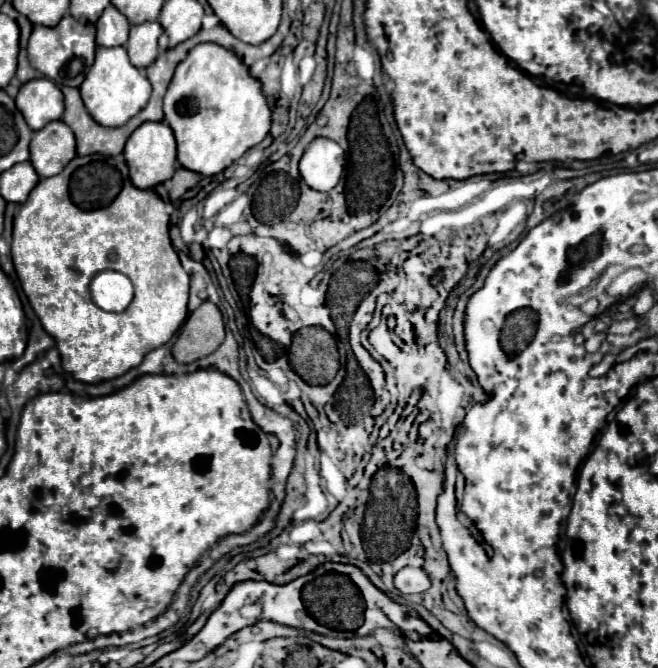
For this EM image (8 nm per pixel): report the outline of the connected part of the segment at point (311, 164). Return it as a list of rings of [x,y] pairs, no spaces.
[[[316,137],[300,159],[300,177],[316,191],[330,191],[344,169],[342,147],[326,137]]]

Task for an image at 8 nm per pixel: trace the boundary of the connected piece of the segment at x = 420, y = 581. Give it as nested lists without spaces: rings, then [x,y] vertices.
[[[404,567],[404,569],[400,569],[396,573],[394,587],[404,595],[422,593],[422,591],[426,591],[430,587],[430,579],[428,579],[428,575],[424,571],[420,571],[416,567]]]

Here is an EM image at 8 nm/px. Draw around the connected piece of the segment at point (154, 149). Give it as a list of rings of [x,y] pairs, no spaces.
[[[166,121],[158,123],[142,123],[128,139],[124,147],[124,157],[130,167],[130,179],[140,189],[152,189],[164,181],[168,181],[174,175],[174,163],[176,163],[176,141],[172,135],[172,129]]]

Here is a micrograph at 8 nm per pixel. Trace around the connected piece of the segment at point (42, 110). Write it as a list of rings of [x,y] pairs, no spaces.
[[[32,79],[20,87],[16,107],[24,115],[32,131],[42,129],[50,121],[58,121],[64,113],[64,95],[50,79]]]

